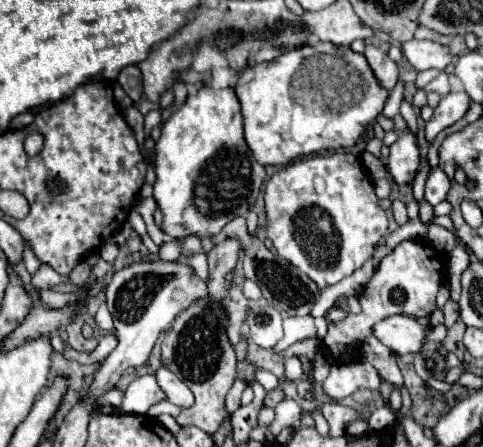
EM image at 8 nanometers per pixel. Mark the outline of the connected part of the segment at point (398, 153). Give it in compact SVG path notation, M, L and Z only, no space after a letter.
M405 128L399 138L391 144L387 170L397 184L409 184L419 170L419 146L417 136Z

